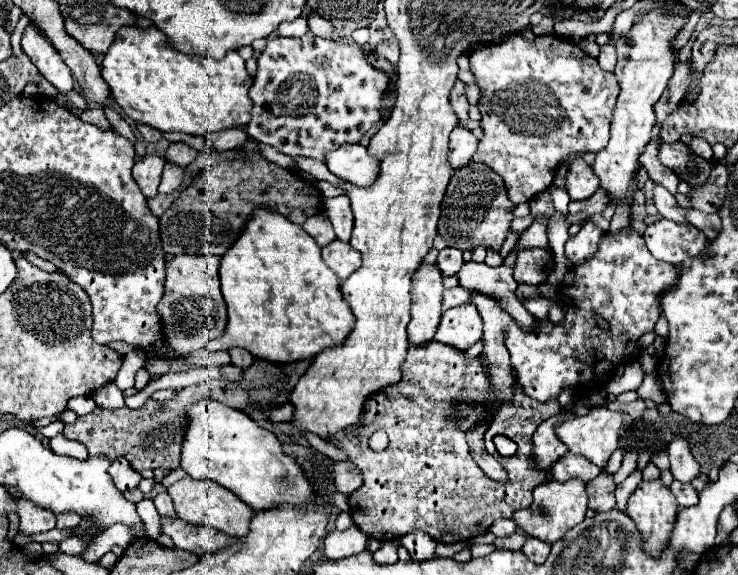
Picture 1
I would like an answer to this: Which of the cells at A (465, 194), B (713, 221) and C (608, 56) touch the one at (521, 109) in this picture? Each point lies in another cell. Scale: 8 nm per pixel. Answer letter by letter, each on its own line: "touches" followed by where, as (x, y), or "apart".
A: touches (500, 177)
B: apart
C: touches (602, 68)

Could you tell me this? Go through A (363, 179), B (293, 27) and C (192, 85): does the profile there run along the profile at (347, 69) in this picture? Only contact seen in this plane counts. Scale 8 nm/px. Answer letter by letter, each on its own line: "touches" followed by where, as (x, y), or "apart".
A: touches (337, 147)
B: touches (291, 36)
C: touches (251, 100)

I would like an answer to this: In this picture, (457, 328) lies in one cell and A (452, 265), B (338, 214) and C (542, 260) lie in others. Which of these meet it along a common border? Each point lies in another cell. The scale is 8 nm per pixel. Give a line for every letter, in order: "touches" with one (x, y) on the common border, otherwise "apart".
A: apart
B: apart
C: apart

